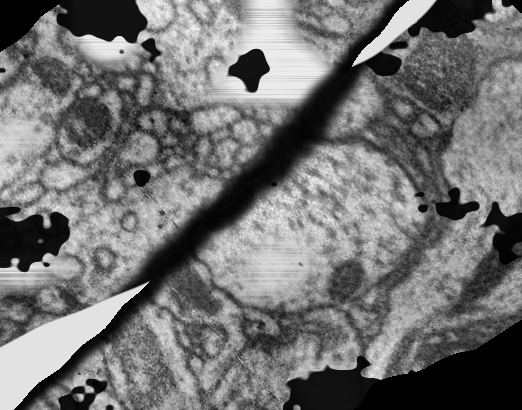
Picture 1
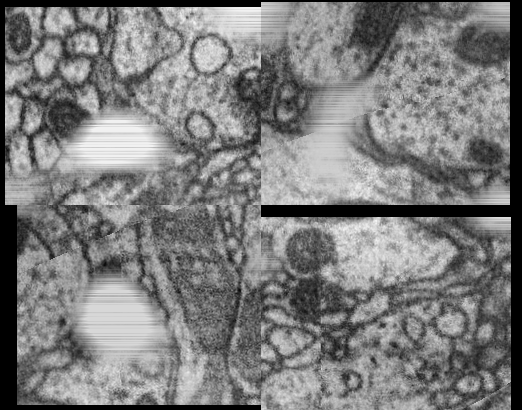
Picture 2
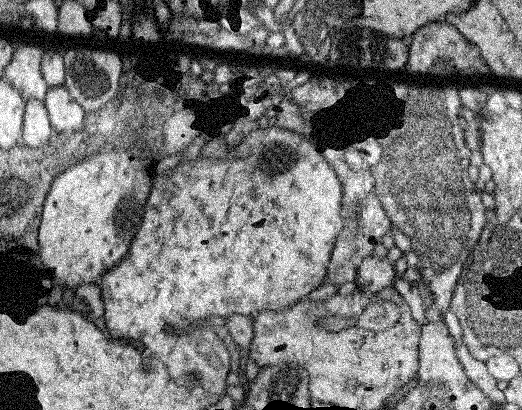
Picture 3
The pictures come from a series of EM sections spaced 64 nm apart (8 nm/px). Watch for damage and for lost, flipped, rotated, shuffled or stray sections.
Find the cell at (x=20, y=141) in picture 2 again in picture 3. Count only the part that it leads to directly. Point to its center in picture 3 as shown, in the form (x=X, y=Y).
(x=37, y=130)

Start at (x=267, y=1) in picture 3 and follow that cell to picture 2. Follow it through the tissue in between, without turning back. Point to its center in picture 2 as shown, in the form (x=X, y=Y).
(x=361, y=255)

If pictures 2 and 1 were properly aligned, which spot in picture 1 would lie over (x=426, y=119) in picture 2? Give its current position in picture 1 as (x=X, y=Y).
(x=369, y=222)

